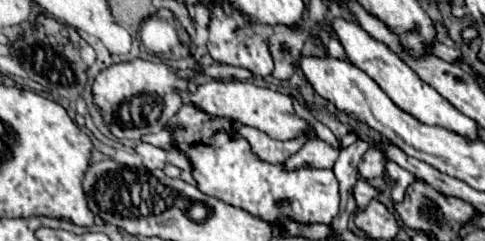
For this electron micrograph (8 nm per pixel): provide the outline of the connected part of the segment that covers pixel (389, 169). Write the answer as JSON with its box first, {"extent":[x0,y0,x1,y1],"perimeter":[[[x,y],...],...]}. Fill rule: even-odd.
{"extent":[386,159,414,201],"perimeter":[[[386,159],[386,173],[390,175],[388,179],[396,185],[396,191],[392,191],[392,199],[394,199],[394,201],[400,201],[400,199],[404,197],[404,189],[406,189],[410,183],[414,183],[414,175],[408,173],[408,171],[404,171],[404,169],[398,167],[396,163],[392,163],[390,159]]]}

